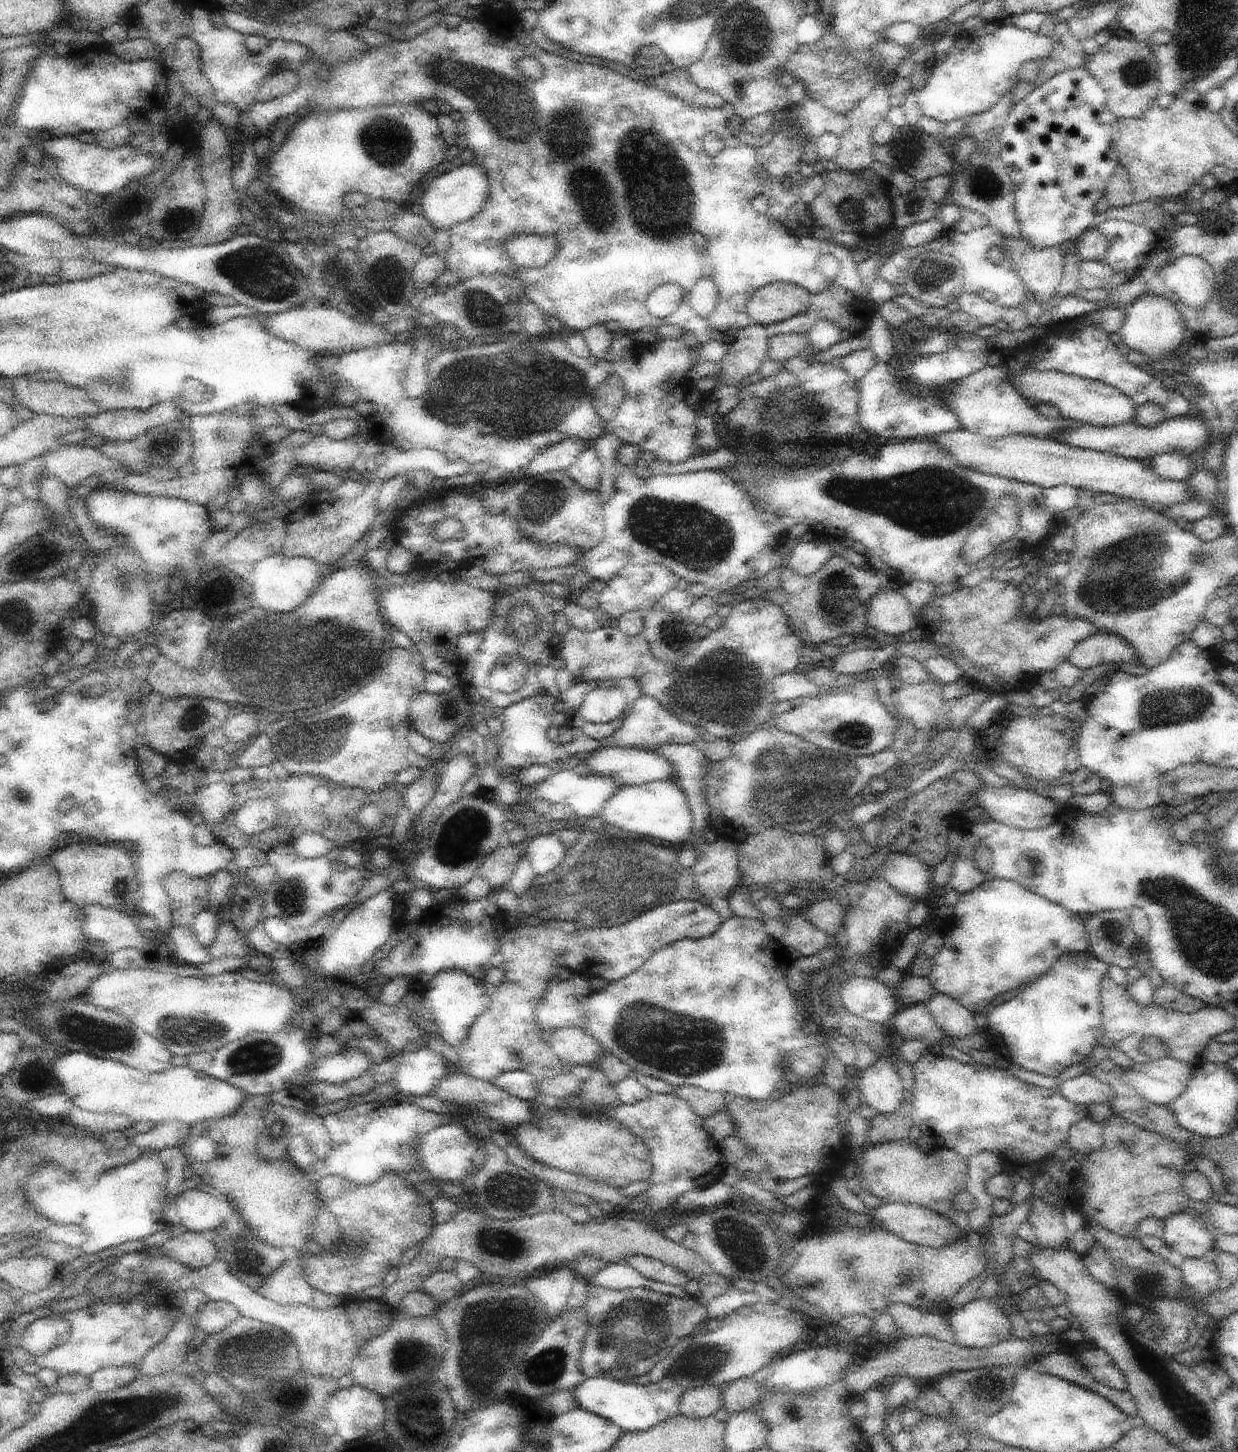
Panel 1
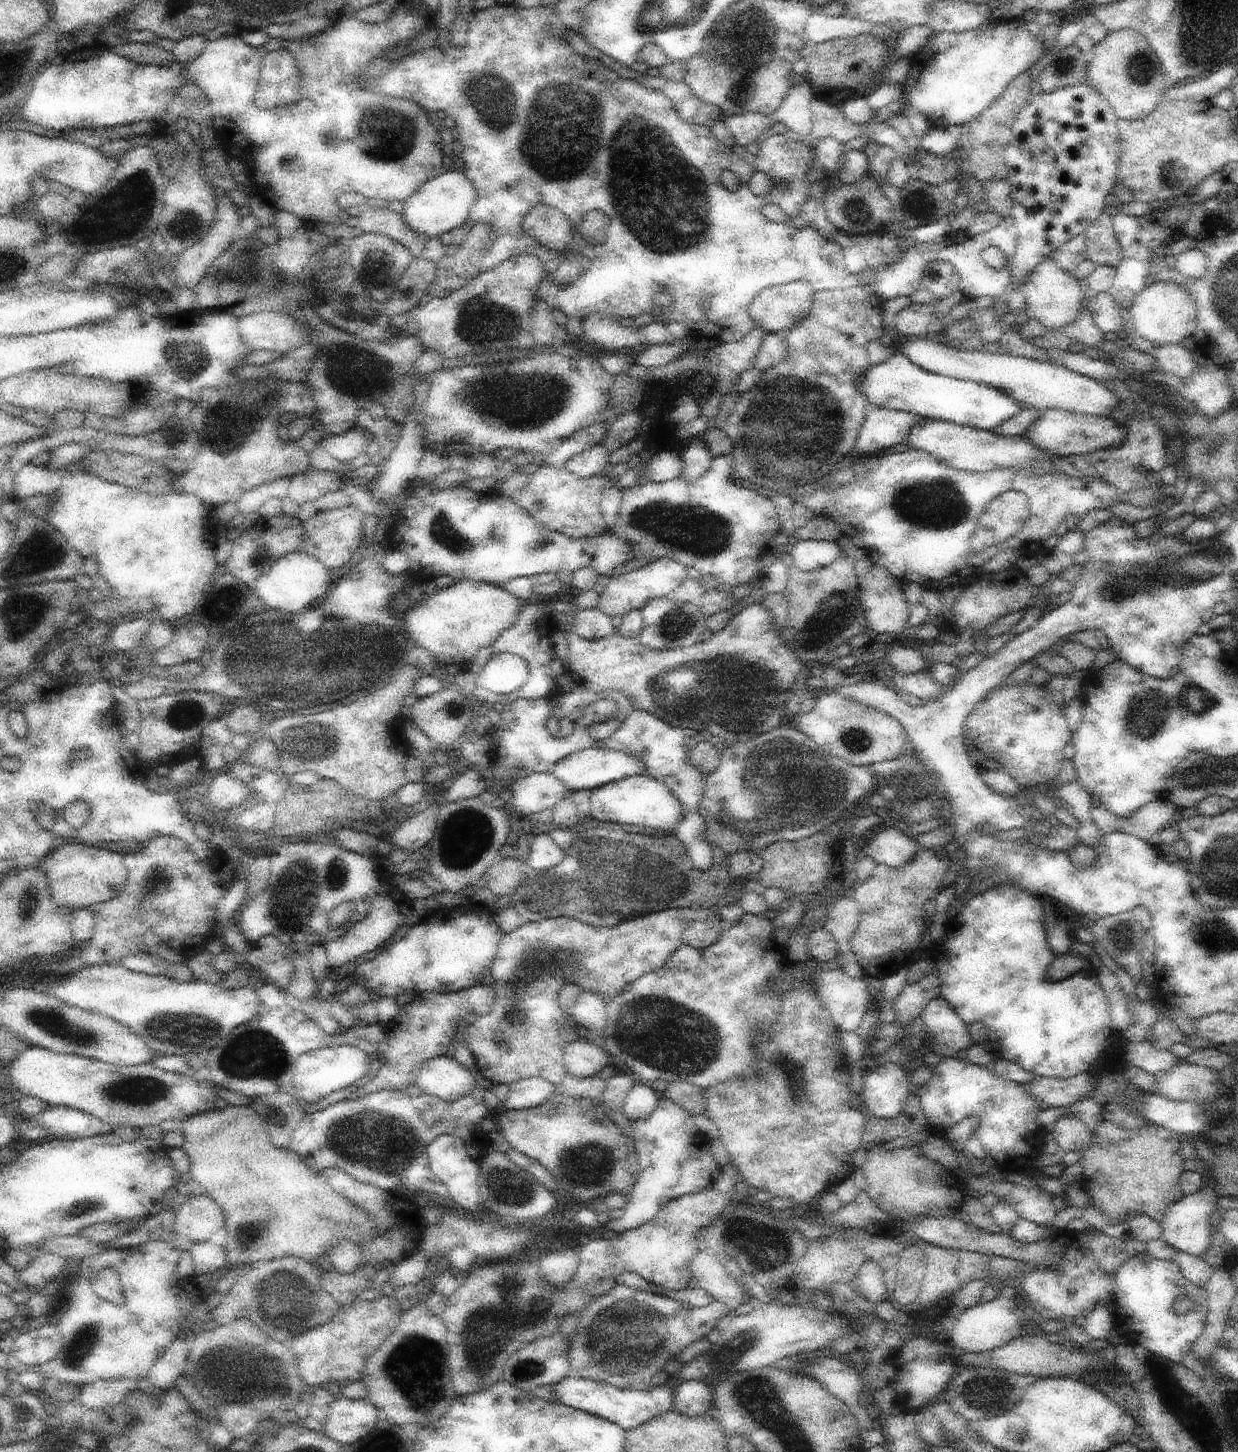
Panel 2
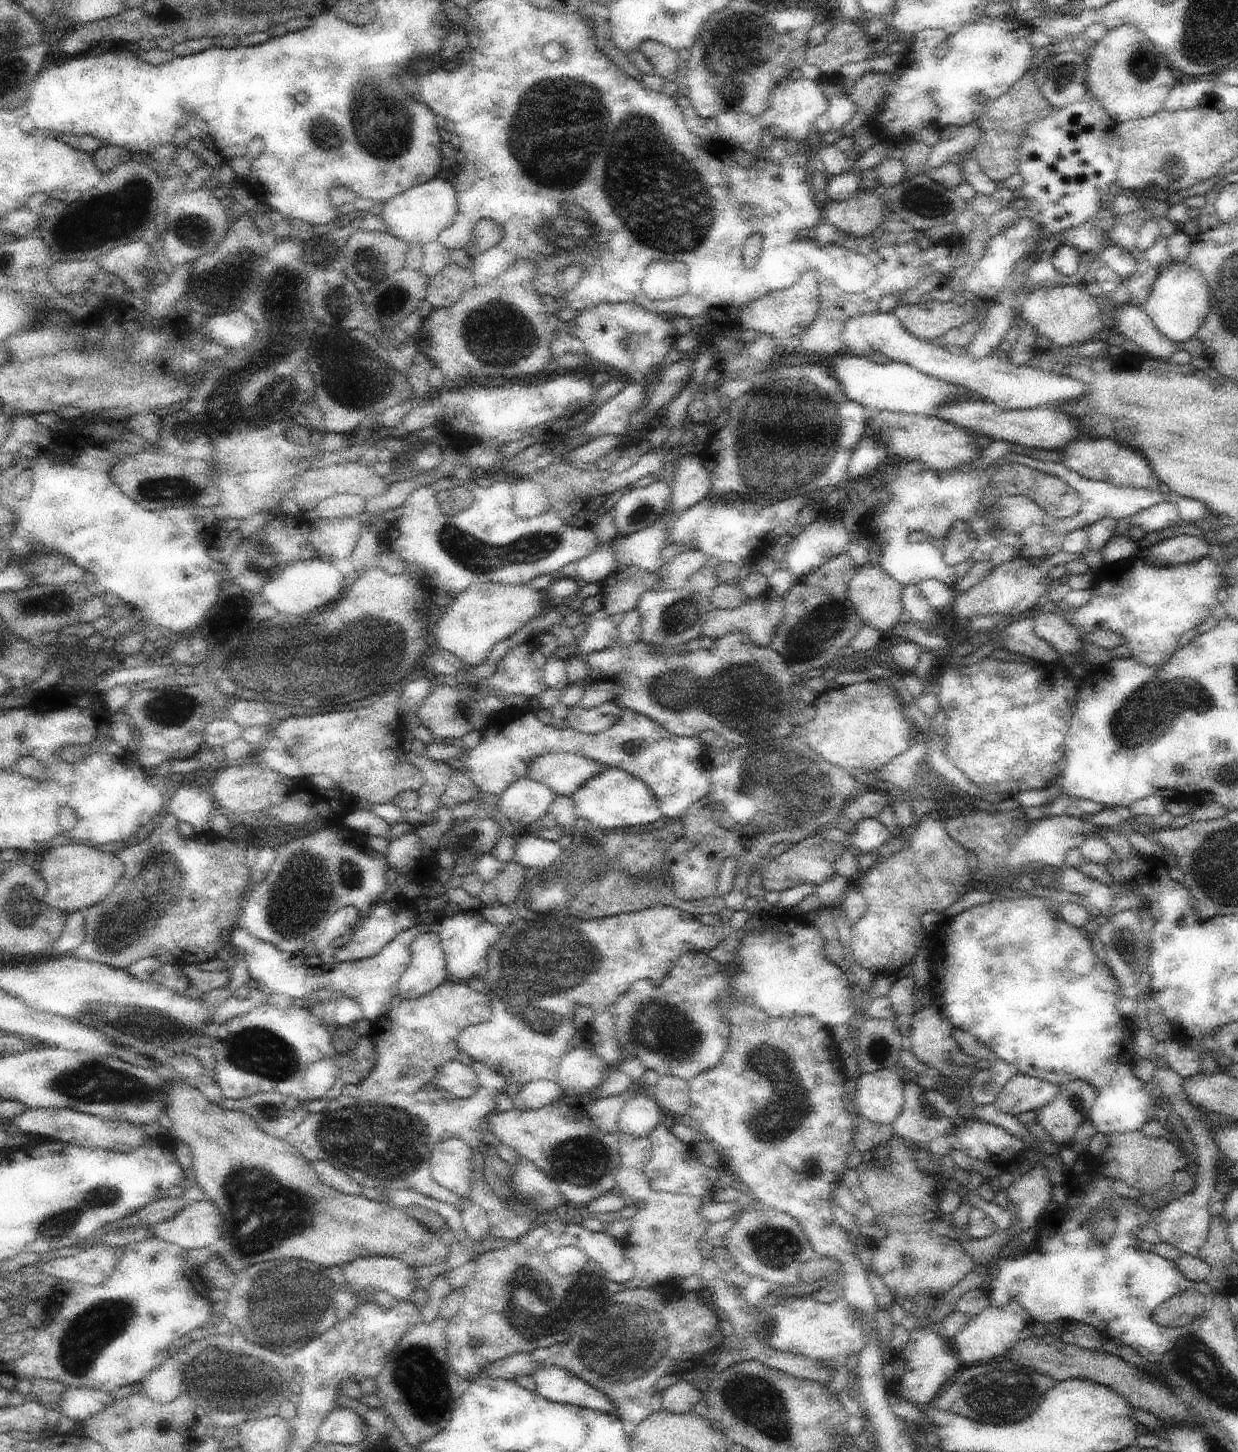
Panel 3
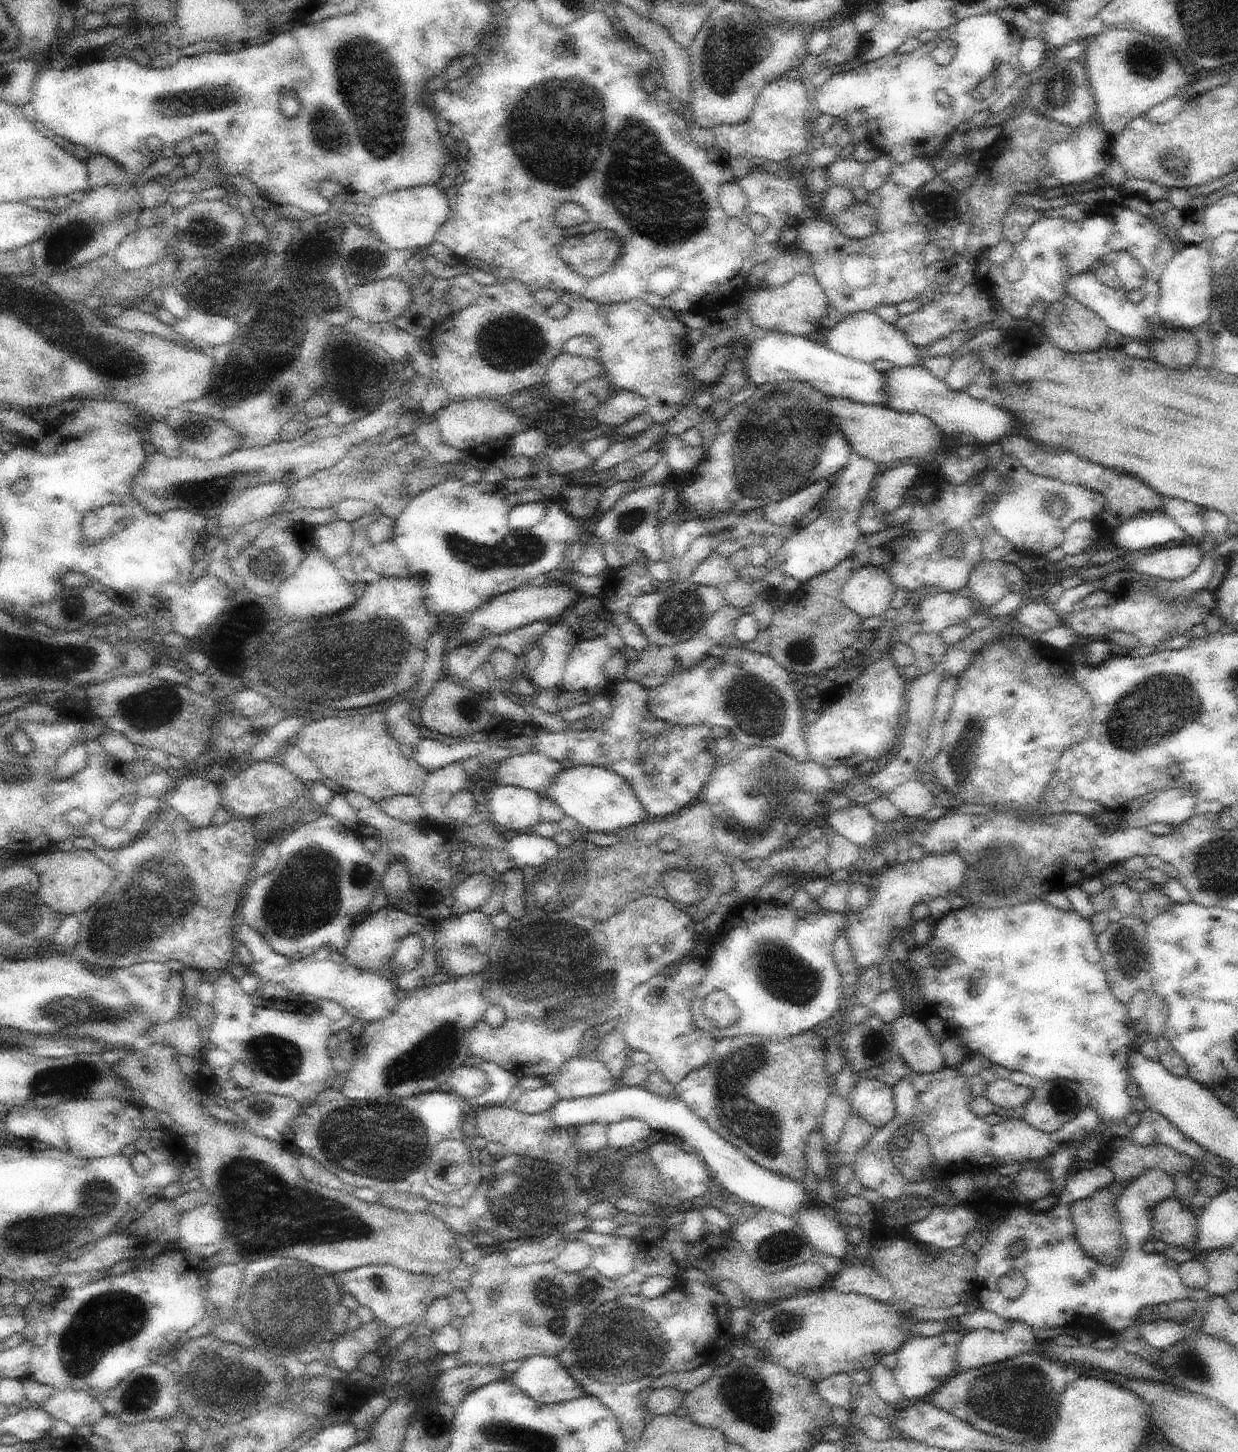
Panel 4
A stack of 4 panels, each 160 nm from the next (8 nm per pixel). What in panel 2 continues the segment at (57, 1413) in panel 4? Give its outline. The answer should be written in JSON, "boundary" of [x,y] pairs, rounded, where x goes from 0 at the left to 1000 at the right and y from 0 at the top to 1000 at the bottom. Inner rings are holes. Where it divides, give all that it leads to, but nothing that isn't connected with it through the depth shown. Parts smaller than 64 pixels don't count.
{"boundary":[[[95,950],[93,951],[79,950],[65,955],[63,966],[69,970],[84,970],[99,966],[102,960],[110,956],[110,952]]]}

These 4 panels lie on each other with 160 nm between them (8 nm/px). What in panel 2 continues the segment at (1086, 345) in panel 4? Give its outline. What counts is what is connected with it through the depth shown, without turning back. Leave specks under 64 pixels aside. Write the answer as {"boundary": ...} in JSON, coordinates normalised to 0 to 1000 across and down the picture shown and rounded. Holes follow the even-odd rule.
{"boundary":[[[847,177],[842,180],[830,191],[826,198],[828,202],[828,213],[830,221],[838,221],[845,228],[859,227],[861,225],[866,225],[871,220],[872,215],[876,211],[875,207],[880,202],[877,197],[872,197],[872,194],[863,189],[855,183],[851,177]]]}

